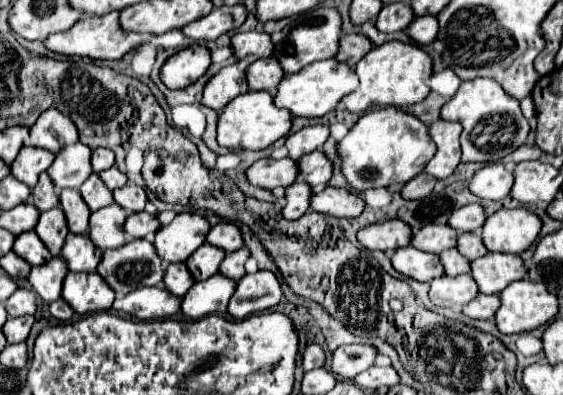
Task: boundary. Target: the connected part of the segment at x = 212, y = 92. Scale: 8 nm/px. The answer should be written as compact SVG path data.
M234 63L224 69L220 69L204 87L204 97L202 105L222 111L236 95L246 93L248 83L246 83L246 73Z

